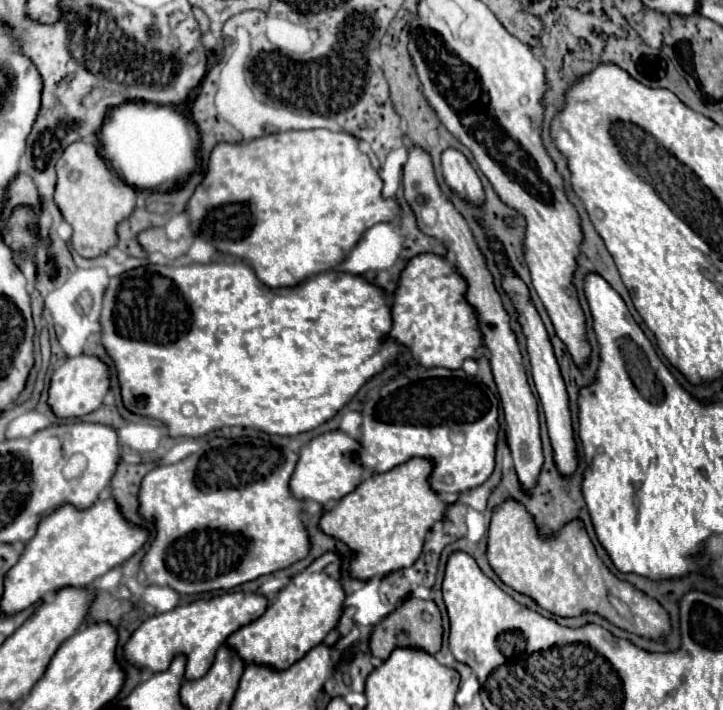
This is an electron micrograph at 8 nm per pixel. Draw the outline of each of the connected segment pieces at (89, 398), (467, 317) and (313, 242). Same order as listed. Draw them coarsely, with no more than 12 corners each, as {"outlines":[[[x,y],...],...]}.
{"outlines":[[[94,355],[54,369],[48,403],[58,417],[102,405],[110,367]],[[442,255],[402,271],[404,359],[460,369],[484,345],[468,283]],[[356,137],[218,143],[194,237],[272,287],[398,203]]]}

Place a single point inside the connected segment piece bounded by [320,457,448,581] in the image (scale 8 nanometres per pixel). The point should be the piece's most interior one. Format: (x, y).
(385, 519)

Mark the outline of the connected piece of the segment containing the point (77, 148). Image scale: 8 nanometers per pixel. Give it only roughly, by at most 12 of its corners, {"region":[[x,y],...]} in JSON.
{"region":[[90,143],[56,163],[54,201],[82,257],[118,243],[136,209]]}

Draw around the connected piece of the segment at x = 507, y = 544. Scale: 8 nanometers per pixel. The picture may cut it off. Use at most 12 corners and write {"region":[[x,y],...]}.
{"region":[[496,507],[488,561],[556,617],[598,613],[654,641],[658,601],[608,571],[582,521],[540,539]]}

